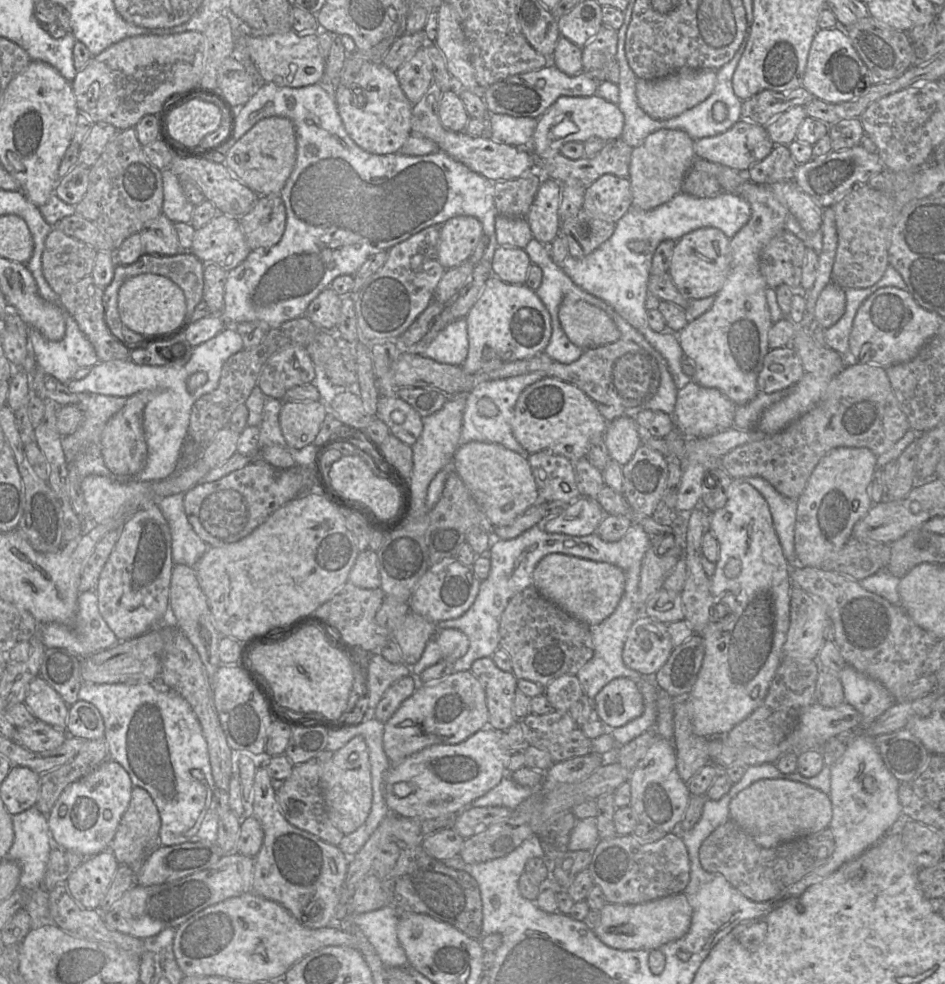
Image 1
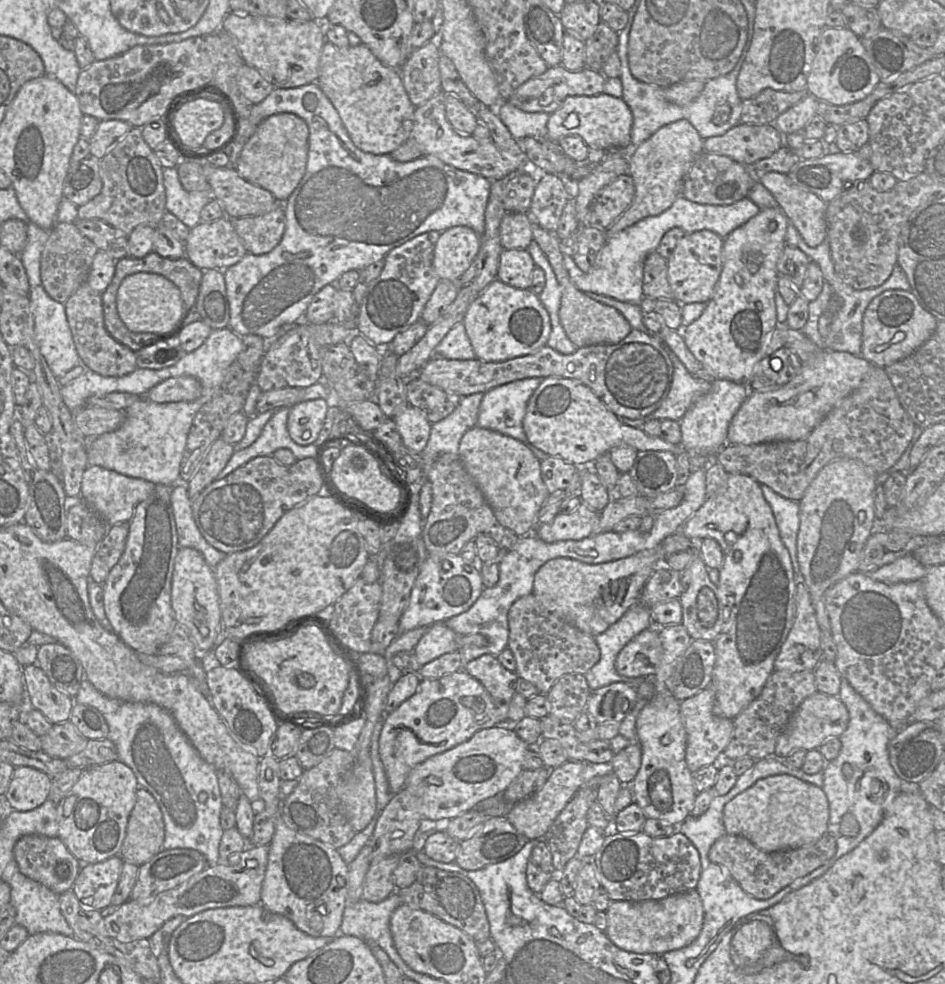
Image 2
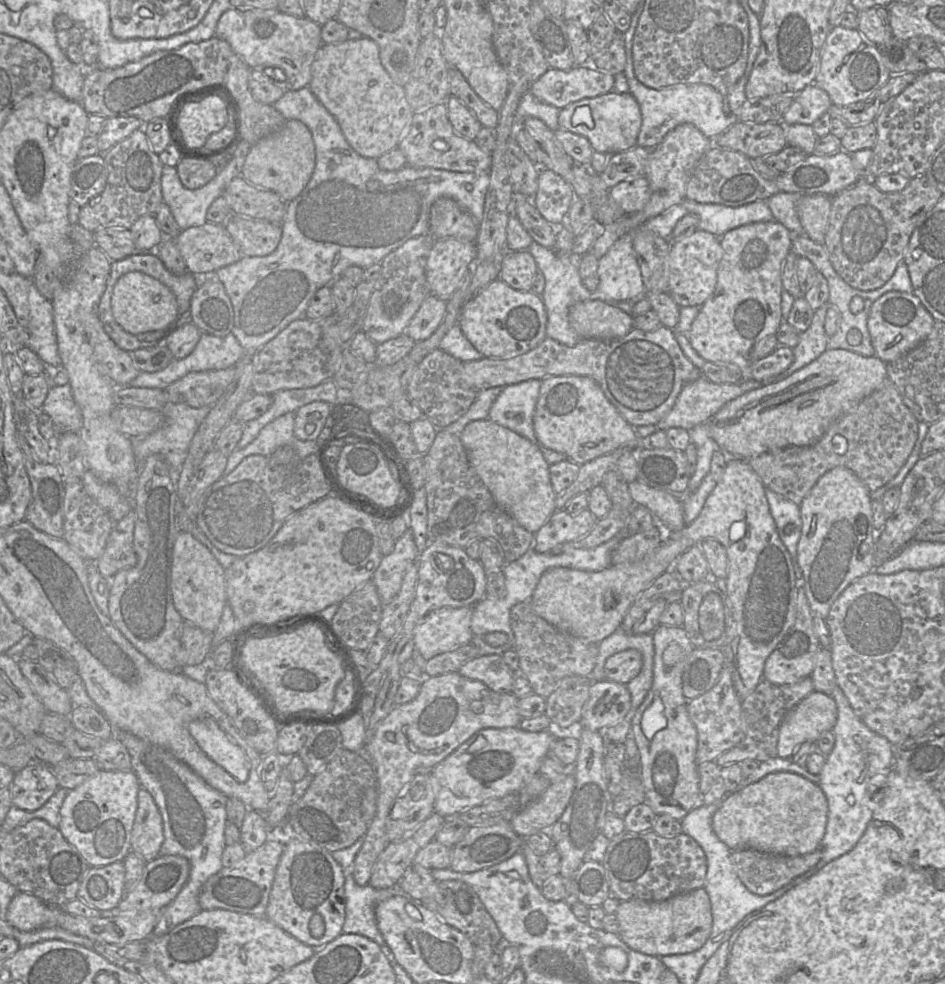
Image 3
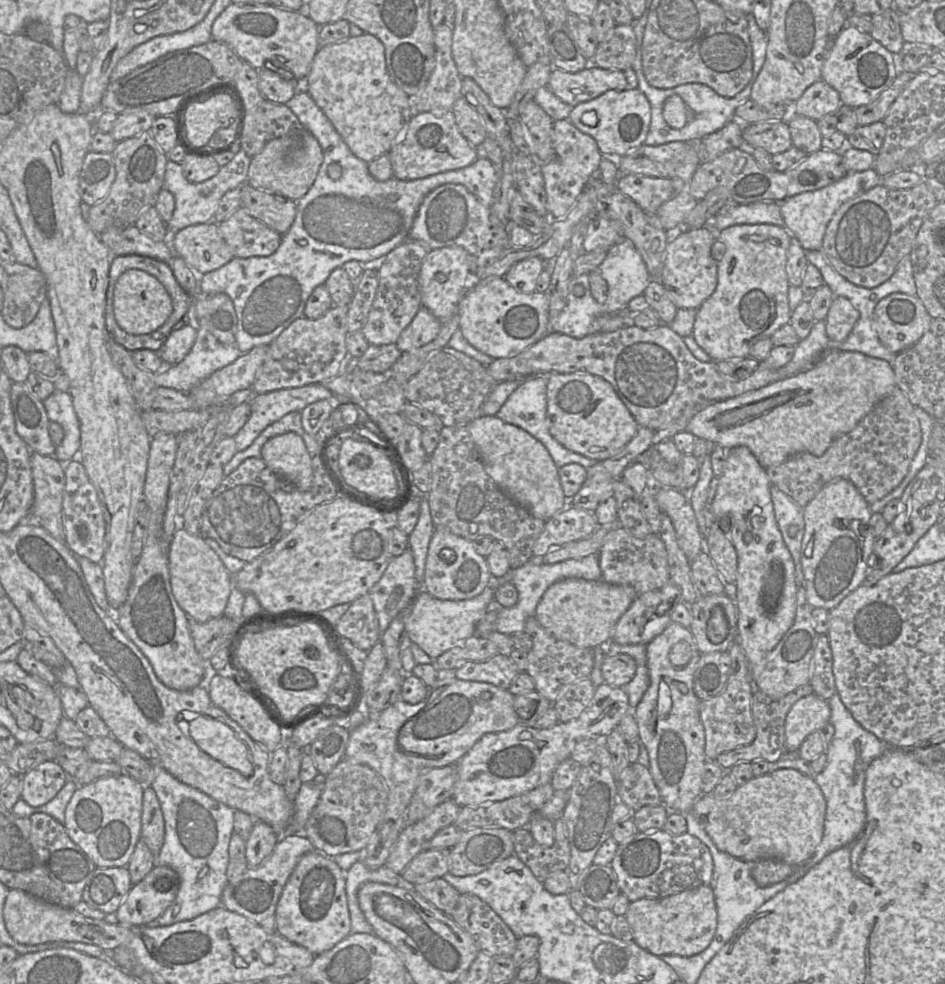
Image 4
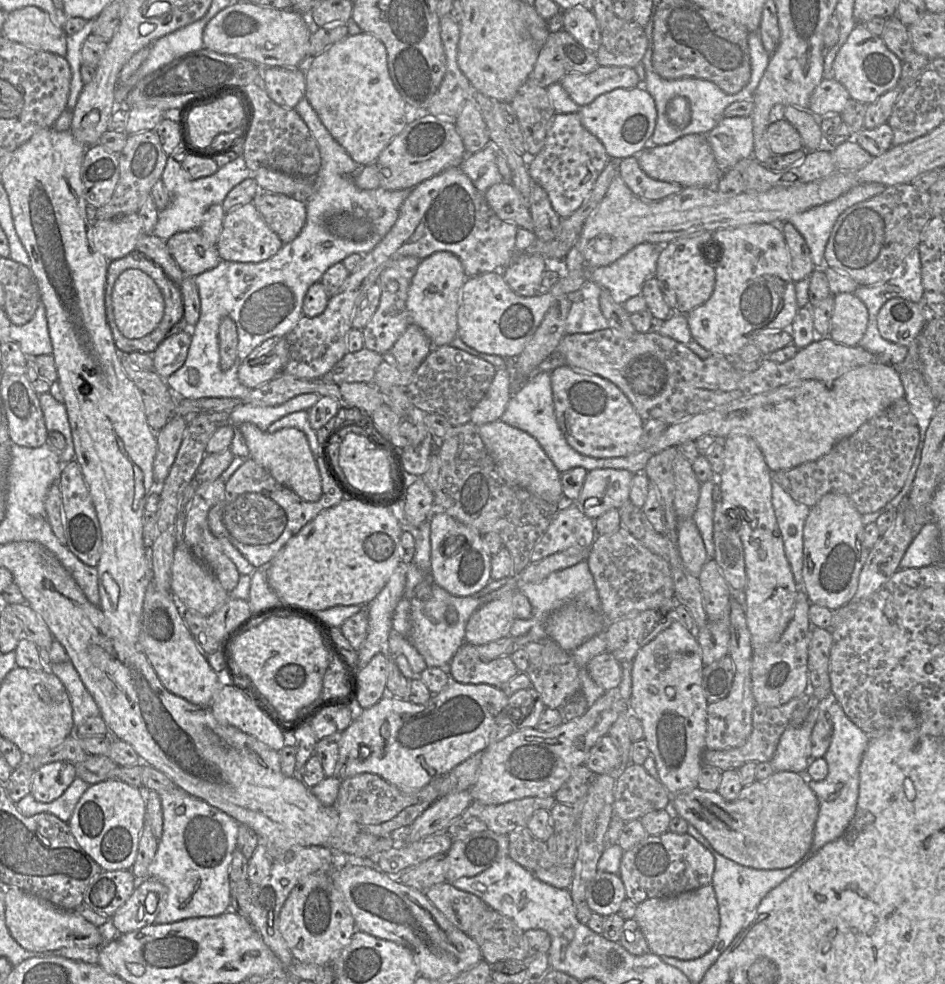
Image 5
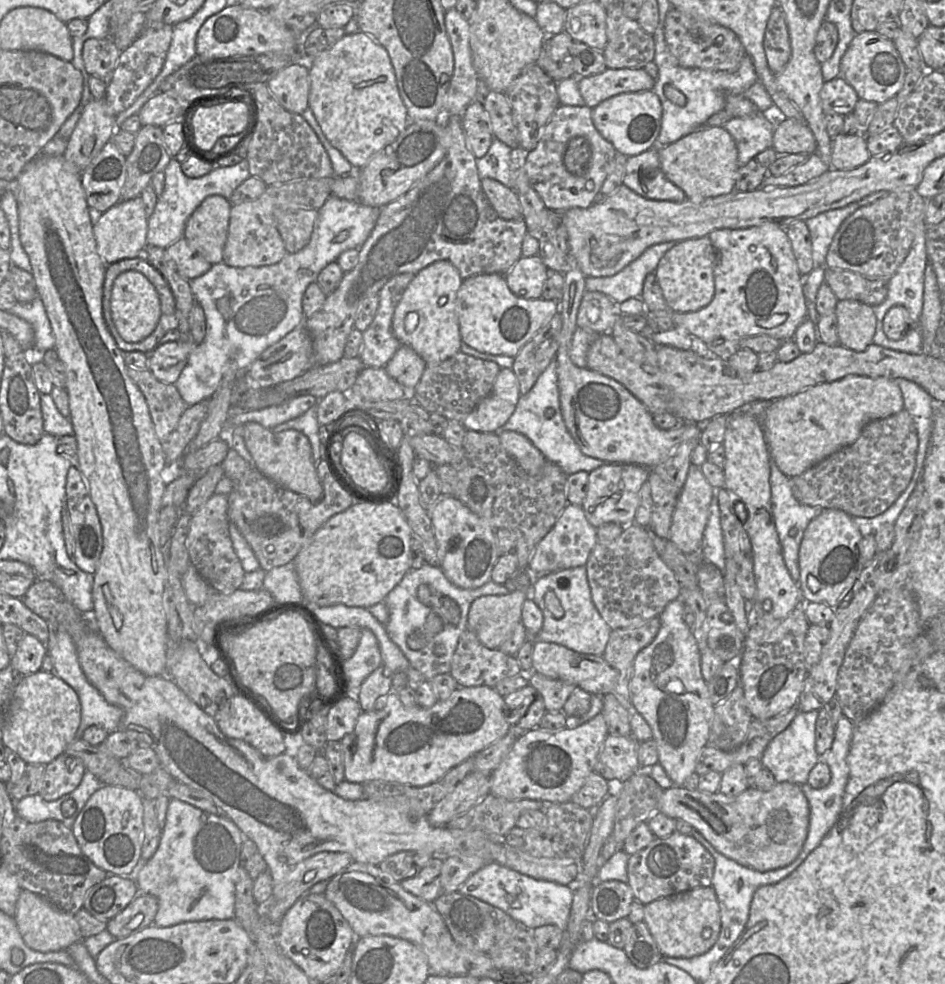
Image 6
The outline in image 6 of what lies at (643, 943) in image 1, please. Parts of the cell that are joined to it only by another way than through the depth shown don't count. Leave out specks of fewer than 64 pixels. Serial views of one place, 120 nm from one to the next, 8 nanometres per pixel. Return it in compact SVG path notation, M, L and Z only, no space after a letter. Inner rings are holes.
M712 886L657 899L644 906L644 922L665 957L692 958L709 951L720 929L720 907Z

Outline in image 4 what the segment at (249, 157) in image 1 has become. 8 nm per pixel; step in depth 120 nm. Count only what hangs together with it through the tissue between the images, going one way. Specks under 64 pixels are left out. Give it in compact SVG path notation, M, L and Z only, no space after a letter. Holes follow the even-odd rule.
M309 132L287 135L269 141L262 151L251 157L247 183L255 189L299 201L313 185L323 162L323 151L316 138Z

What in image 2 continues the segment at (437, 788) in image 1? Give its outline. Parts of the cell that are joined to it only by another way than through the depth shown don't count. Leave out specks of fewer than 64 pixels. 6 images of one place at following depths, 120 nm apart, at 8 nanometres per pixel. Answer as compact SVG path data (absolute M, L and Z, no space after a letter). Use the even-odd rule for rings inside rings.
M506 724L479 730L457 746L433 755L417 764L405 781L405 788L421 800L421 814L430 822L446 823L450 819L474 809L475 805L496 794L502 793L523 769L523 760L530 746L520 739Z

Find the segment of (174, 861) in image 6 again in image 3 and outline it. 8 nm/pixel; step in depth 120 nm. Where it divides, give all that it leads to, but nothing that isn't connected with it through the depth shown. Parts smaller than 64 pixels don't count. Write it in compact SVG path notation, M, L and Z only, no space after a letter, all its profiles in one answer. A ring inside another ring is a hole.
M114 727L113 738L119 739L127 748L132 771L137 775L141 787L151 794L162 816L164 841L159 855L182 856L190 863L190 875L186 884L163 909L171 911L171 917L179 916L187 921L202 910L199 895L206 881L223 868L228 797L208 785L169 751Z

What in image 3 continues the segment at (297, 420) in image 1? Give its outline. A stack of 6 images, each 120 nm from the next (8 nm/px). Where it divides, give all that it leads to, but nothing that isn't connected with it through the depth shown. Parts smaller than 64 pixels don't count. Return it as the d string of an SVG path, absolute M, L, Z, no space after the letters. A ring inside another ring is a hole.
M315 401L299 408L295 412L295 437L303 441L315 441L330 413L331 405L323 401Z

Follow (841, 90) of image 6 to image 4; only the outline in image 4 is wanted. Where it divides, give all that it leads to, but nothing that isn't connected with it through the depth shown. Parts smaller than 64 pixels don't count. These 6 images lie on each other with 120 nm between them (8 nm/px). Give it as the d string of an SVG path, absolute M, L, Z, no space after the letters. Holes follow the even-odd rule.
M820 79L809 86L794 102L791 114L819 121L824 116L835 114L841 107L840 95L832 86Z

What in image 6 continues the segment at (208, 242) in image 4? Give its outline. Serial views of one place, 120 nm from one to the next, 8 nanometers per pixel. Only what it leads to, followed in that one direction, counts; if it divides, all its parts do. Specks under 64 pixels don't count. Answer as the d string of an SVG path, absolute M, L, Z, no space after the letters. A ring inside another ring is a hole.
M181 238L166 248L167 254L174 261L179 274L191 281L205 274L212 266L185 238Z

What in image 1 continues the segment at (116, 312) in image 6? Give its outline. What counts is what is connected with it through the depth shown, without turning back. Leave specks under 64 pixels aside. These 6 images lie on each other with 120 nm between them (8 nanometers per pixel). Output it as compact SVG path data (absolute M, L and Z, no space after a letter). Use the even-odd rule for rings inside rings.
M144 273L127 279L118 292L118 310L124 326L145 336L173 330L186 314L183 291L169 278Z

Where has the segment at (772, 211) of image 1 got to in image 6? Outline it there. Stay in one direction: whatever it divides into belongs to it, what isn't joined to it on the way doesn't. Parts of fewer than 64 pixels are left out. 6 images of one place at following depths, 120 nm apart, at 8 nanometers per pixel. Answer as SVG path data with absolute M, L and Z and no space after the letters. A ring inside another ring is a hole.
M762 223L740 229L717 229L708 235L716 247L715 293L711 302L694 312L645 312L648 328L667 331L683 327L702 345L716 339L738 344L742 339L767 335L782 342L792 340L797 327L807 318L803 279L785 227Z

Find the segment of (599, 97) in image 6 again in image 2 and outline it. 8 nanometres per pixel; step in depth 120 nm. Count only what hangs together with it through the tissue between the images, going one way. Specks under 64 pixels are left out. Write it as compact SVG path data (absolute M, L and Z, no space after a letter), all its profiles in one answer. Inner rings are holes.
M562 65L549 67L543 74L532 77L507 98L507 101L525 112L546 112L551 114L556 111L568 96L587 95L593 96L603 93L606 77L602 71L594 71L588 67L581 70L570 71Z

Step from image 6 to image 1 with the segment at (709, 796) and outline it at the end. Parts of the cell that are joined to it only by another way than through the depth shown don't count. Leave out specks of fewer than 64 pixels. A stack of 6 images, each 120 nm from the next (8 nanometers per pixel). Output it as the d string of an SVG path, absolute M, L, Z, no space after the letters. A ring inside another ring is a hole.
M767 778L752 783L732 798L730 820L745 830L764 848L774 848L784 842L820 832L829 827L832 803L822 791L784 778Z

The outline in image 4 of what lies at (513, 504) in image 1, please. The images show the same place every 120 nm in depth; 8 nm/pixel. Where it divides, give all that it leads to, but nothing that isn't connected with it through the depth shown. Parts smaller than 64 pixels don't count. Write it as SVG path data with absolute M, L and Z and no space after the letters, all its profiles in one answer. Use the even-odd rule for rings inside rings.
M478 416L467 424L485 471L514 502L547 521L565 504L558 467L547 449L525 430L494 416Z

